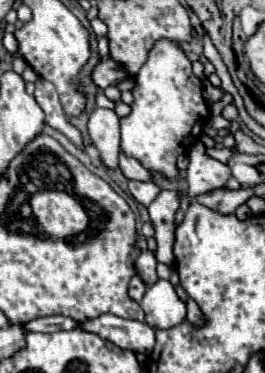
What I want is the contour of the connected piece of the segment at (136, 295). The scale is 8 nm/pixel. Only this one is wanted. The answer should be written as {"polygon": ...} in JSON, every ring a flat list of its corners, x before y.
{"polygon":[[133,276,133,278,131,278,131,284,129,284,129,296,131,296,135,302,141,302,145,290,147,290,147,286,143,284,143,280,141,280,139,276]]}

